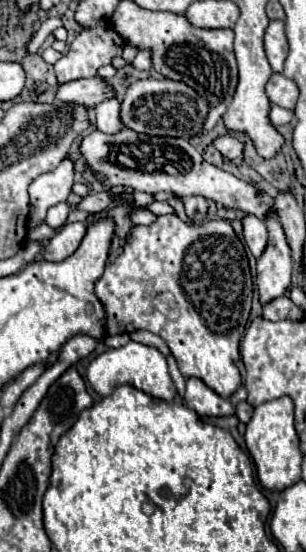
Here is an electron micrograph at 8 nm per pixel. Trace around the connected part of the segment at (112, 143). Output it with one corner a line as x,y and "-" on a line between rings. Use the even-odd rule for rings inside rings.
124,129
116,135
92,131
82,141
80,153
106,187
128,185
144,193
164,191
178,197
202,195
218,205
224,205
226,209
254,213
260,219
266,217
266,209
274,207
274,199
270,195
262,193
262,197
258,197
258,189
254,189
250,183
204,161
204,157
188,143
186,137
150,137
132,129

